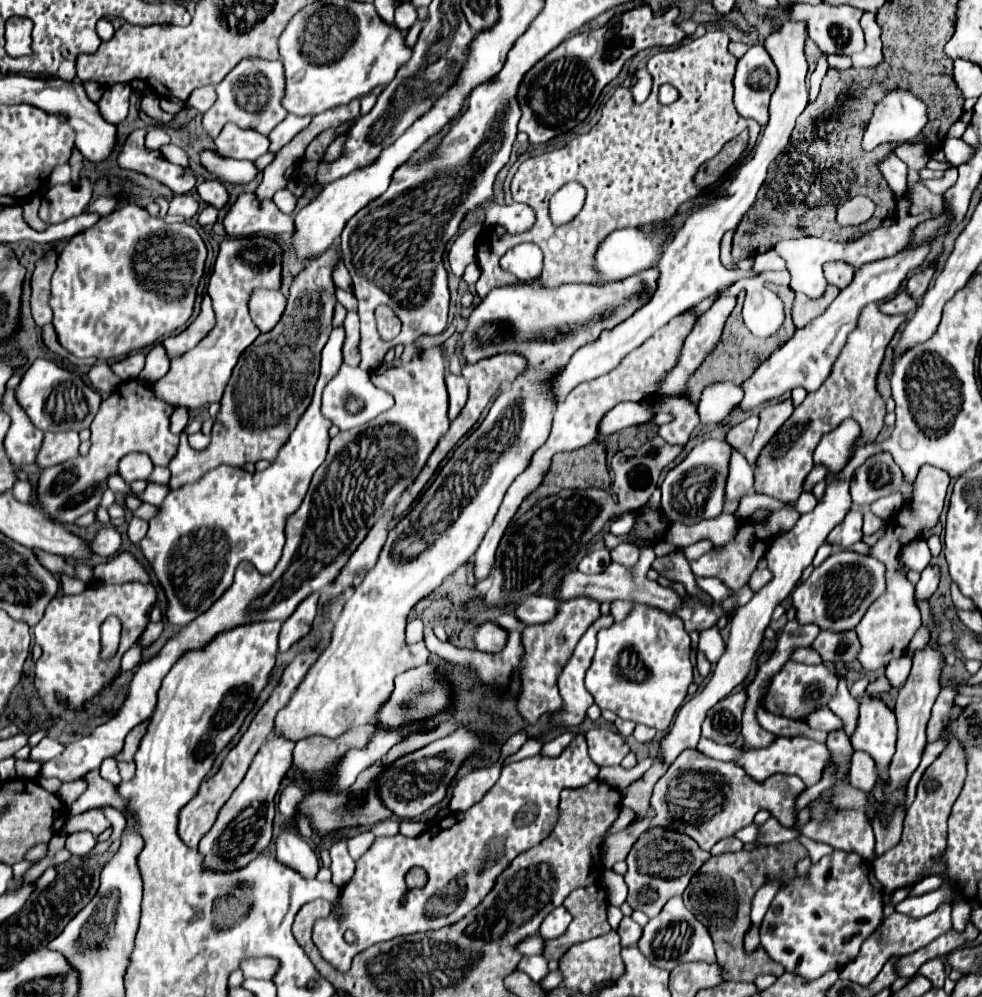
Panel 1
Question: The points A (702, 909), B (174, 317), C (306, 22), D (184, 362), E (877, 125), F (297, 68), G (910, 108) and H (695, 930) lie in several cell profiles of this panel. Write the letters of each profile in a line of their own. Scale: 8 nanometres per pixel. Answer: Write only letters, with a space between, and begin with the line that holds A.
A
B
C F
D
E G
H

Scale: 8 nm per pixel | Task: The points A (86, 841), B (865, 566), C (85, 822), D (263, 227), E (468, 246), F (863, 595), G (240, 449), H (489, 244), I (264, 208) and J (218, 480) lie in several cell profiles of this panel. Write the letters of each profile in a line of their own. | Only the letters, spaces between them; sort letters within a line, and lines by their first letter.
A
B F
C
D I
E
G
H
J

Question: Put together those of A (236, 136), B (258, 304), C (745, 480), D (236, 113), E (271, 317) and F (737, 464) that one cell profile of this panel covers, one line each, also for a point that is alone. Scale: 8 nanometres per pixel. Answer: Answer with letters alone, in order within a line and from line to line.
A
B E
C F
D

